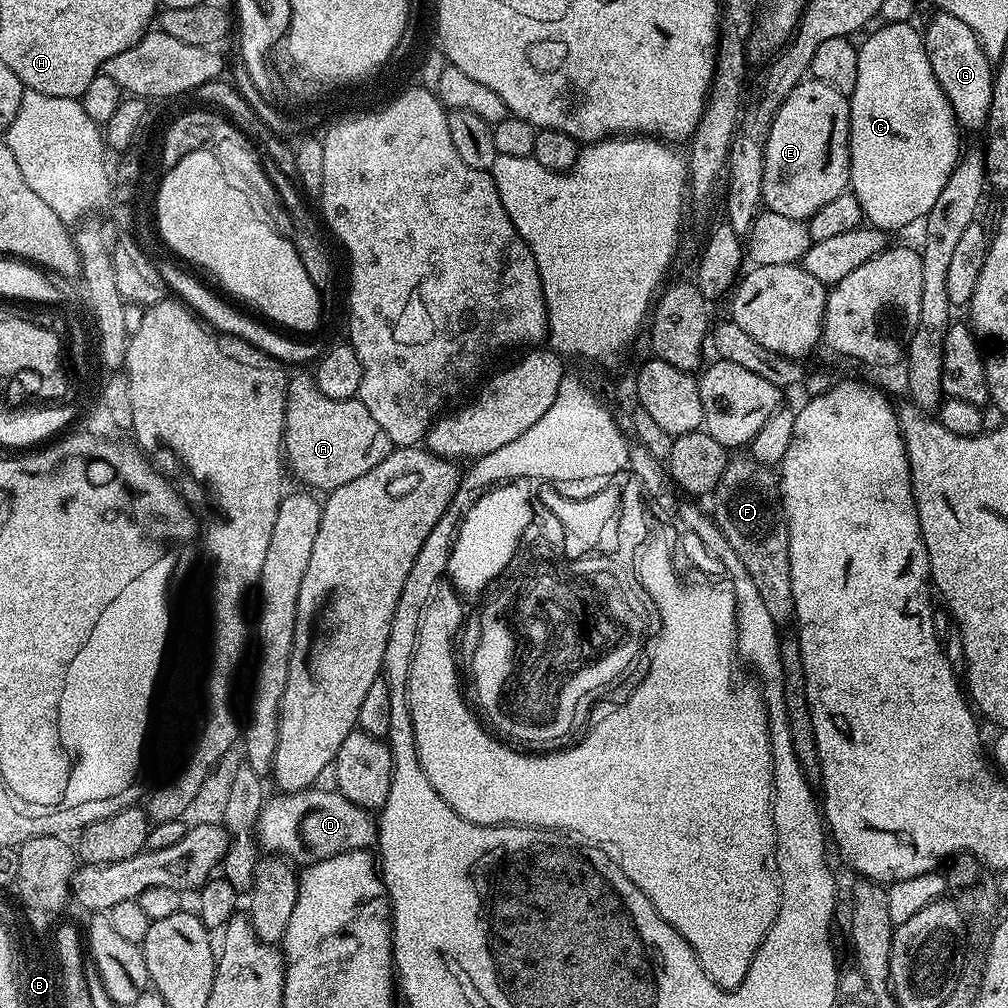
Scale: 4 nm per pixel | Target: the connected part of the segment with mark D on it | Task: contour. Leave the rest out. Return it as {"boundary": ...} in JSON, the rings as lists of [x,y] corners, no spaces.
{"boundary":[[[321,786],[302,792],[286,792],[265,799],[257,815],[254,840],[268,854],[293,858],[302,854],[313,861],[331,860],[340,852],[368,850],[378,840],[378,820],[369,809],[350,802],[339,790],[327,792]]]}

